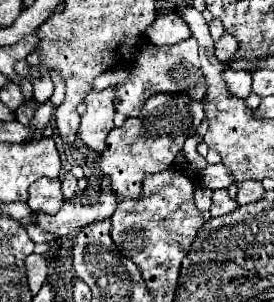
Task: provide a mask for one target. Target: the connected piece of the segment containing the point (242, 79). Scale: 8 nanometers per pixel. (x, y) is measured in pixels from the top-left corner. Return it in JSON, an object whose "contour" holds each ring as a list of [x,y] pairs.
{"contour":[[[229,67],[223,71],[223,81],[233,97],[245,99],[251,93],[251,73],[249,71],[235,71]]]}

